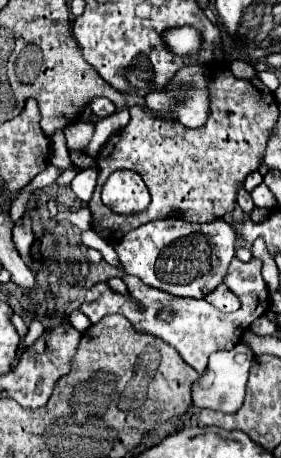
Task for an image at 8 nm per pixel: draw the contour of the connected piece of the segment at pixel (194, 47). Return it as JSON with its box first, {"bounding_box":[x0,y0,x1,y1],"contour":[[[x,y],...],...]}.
{"bounding_box":[162,26,202,56],"contour":[[[176,26],[162,32],[162,42],[176,56],[196,56],[202,48],[202,34],[192,26]]]}

